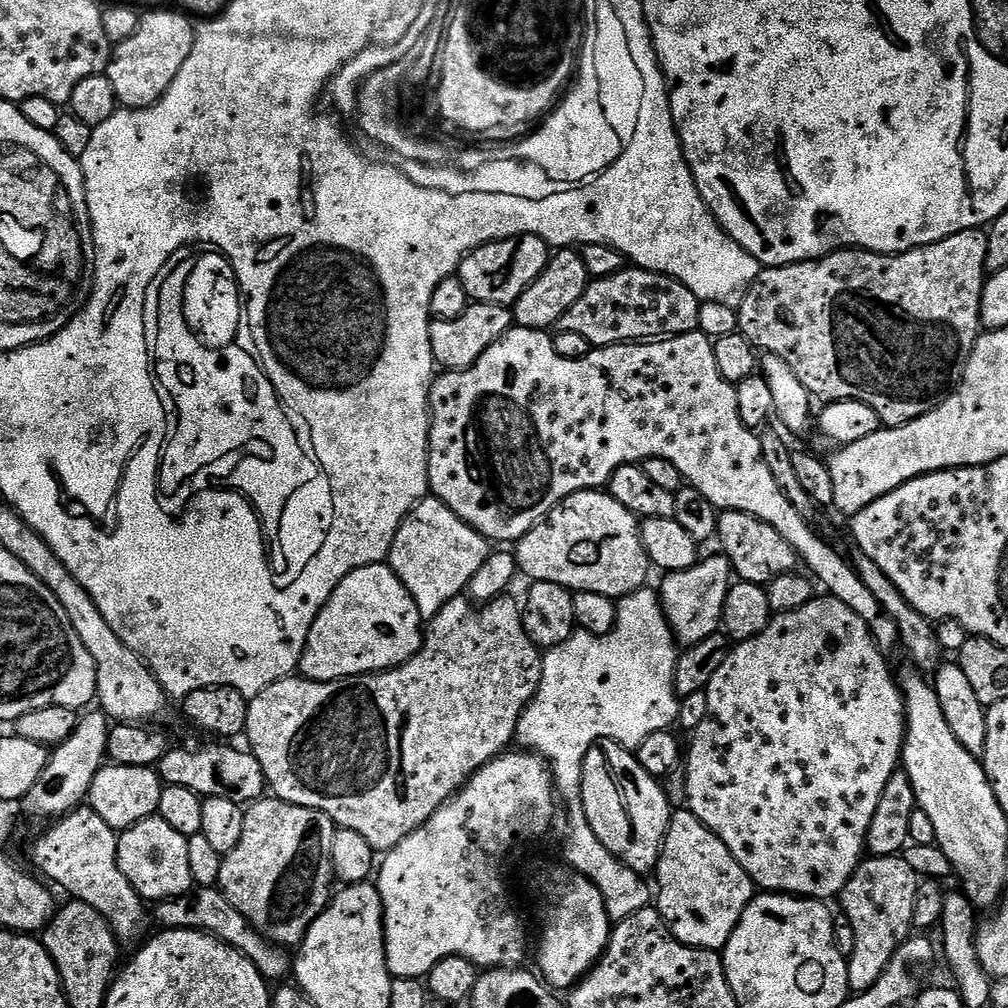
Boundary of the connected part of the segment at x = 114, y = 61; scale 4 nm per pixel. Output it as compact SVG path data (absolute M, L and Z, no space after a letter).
M145 11L138 30L134 30L126 42L115 45L106 74L110 78L110 86L114 86L117 101L123 107L148 108L157 104L168 93L170 82L178 78L182 62L190 58L190 50L196 41L196 28L191 24L193 21L183 11L180 12Z

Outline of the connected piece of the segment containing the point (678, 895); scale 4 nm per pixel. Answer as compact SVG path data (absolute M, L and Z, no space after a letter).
M687 810L672 813L672 821L668 824L660 851L660 860L656 863L654 884L654 907L674 938L691 948L705 948L711 952L720 952L726 942L730 942L734 926L738 926L746 906L758 892L756 885L752 883L752 876L746 874L746 870L738 866L734 854L726 850L726 842L722 842L722 838L714 835L693 812Z

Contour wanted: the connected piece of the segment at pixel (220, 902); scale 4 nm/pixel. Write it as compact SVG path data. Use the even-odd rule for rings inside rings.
M219 887L197 888L192 891L176 896L172 900L161 900L155 905L156 920L160 923L161 929L181 928L182 930L192 930L194 932L206 932L209 936L229 944L232 948L237 948L242 955L254 966L264 979L269 982L284 982L293 975L294 956L291 951L283 944L273 944L248 921L237 908L231 904ZM289 952L289 953L288 953Z

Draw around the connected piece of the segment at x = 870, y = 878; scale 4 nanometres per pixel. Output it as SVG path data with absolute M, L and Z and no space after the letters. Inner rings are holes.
M903 855L873 856L860 861L860 865L854 870L854 874L846 882L846 886L840 891L838 903L844 907L844 916L852 927L852 956L847 957L848 962L848 986L853 993L870 990L882 978L890 958L904 944L905 940L913 935L912 919L914 918L914 894L918 894L918 886L921 877L906 862Z

